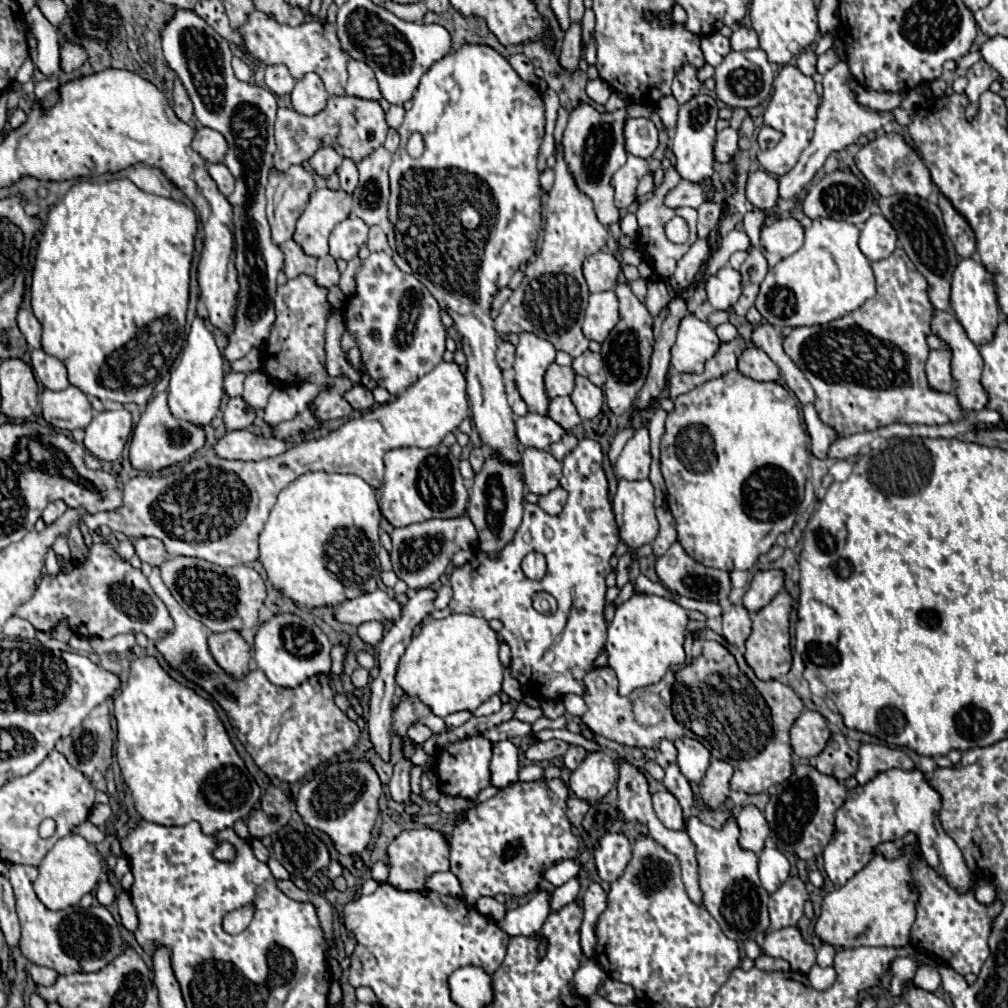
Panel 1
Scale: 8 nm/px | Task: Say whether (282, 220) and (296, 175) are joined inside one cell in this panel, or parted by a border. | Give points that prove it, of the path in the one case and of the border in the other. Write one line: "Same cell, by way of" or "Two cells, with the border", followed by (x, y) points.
Same cell, by way of (288, 199)

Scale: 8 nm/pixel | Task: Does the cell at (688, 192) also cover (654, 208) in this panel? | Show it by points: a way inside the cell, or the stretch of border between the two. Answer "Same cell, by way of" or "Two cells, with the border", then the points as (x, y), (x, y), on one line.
Two cells, with the border (681, 180), (676, 187), (668, 191), (663, 200), (664, 205), (672, 209), (680, 207), (693, 207), (696, 209)

